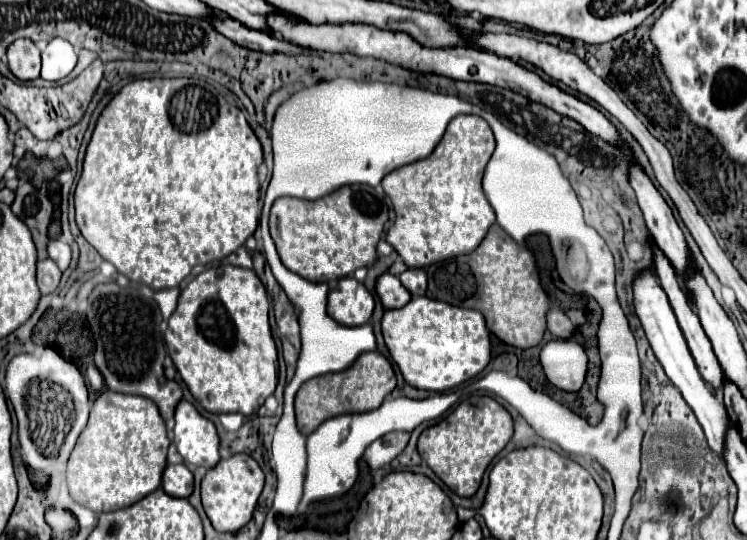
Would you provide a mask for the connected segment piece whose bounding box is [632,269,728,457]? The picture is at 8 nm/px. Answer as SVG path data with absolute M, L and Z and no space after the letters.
M642 269L634 283L632 283L632 291L634 291L634 309L636 309L636 315L644 327L644 333L650 341L650 347L658 359L658 363L662 365L664 373L668 375L668 379L680 389L682 397L686 399L686 403L692 407L694 415L698 417L704 433L706 433L706 439L708 439L708 445L710 449L714 449L720 457L722 457L722 451L724 451L724 429L728 429L728 419L726 419L726 409L724 409L724 403L708 389L708 385L704 383L704 379L700 377L698 369L696 369L696 363L694 363L694 357L686 345L686 339L684 335L680 333L680 325L676 321L676 315L668 303L668 297L664 293L664 289L660 289L660 283L656 281L652 269Z

